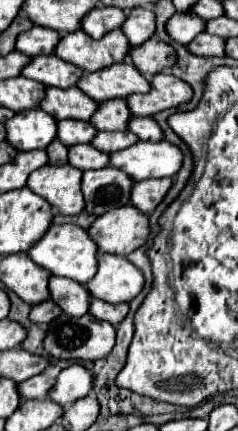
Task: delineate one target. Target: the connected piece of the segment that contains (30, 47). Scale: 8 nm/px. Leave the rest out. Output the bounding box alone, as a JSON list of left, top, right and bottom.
[18,27,60,57]

